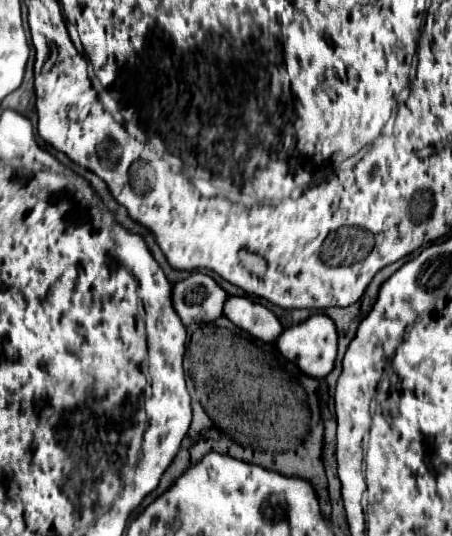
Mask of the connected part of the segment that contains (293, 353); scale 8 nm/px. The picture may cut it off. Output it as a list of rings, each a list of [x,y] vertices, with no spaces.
[[[313,315],[307,321],[285,329],[277,337],[275,347],[277,347],[277,351],[287,361],[295,363],[301,373],[305,373],[309,377],[315,377],[315,379],[323,379],[323,377],[327,377],[331,373],[333,361],[337,357],[337,331],[335,331],[335,323],[327,315]]]

